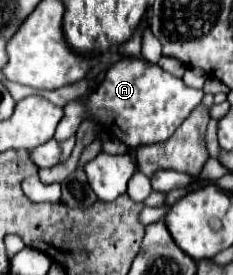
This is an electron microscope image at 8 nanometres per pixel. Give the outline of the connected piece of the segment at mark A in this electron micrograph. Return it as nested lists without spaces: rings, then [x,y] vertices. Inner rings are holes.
[[[120,60],[108,72],[104,82],[88,96],[90,114],[108,128],[118,128],[118,138],[128,148],[166,142],[176,128],[202,102],[204,92],[186,86],[180,78],[170,76],[158,64],[146,60]]]

